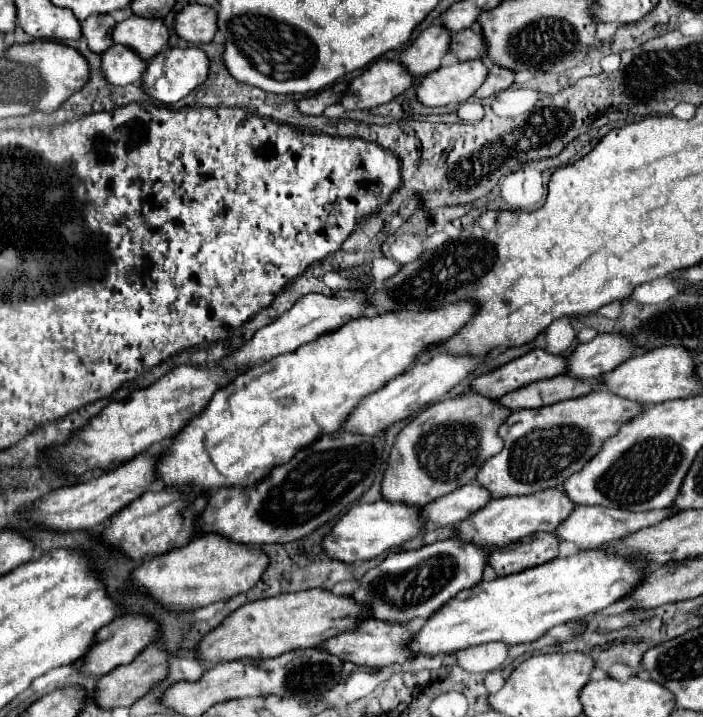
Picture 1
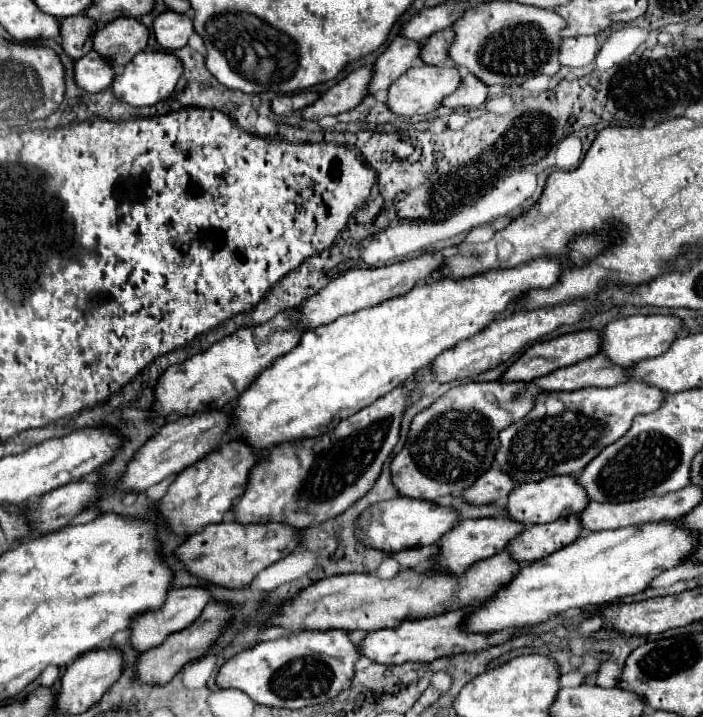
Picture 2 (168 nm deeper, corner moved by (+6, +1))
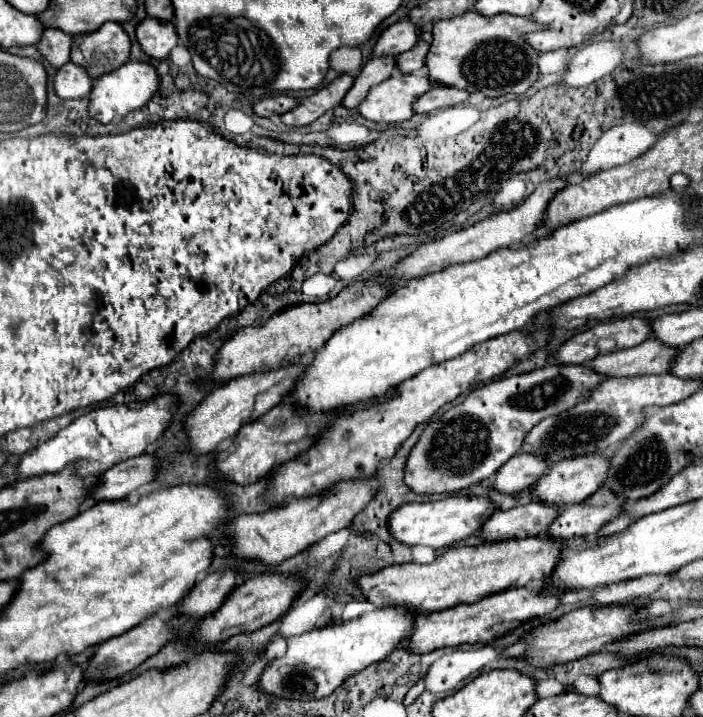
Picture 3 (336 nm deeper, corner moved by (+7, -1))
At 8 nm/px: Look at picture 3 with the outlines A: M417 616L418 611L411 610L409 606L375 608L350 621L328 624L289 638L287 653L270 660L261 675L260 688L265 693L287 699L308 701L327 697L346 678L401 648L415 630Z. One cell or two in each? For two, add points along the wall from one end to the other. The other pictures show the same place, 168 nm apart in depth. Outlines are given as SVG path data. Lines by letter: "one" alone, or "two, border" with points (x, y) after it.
A: one

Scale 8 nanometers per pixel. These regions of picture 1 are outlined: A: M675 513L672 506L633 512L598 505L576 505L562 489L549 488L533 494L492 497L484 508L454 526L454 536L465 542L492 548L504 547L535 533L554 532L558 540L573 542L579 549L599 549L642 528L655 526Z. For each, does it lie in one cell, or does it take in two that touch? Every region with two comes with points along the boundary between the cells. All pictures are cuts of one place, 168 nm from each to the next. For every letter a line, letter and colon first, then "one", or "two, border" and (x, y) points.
A: two, border (575, 504), (572, 512), (554, 532)

